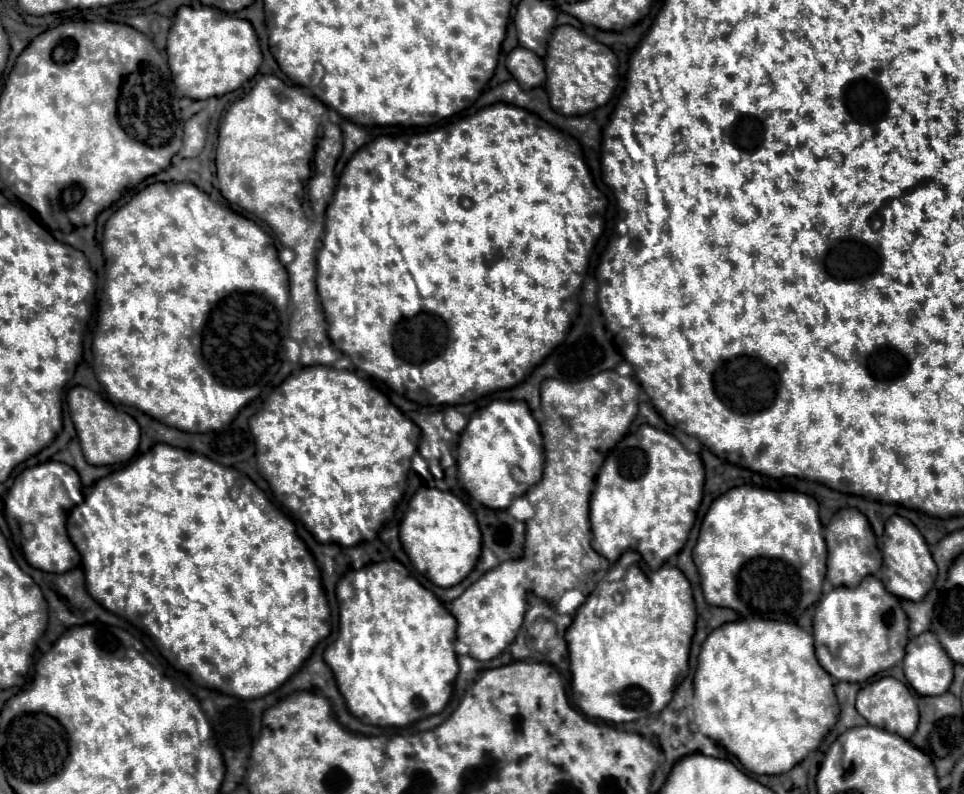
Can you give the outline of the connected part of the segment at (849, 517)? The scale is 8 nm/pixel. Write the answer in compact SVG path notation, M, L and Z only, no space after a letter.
M843 508L839 510L831 522L824 527L824 538L827 542L827 580L833 586L857 586L865 576L875 574L881 566L881 548L877 544L877 536L857 508Z

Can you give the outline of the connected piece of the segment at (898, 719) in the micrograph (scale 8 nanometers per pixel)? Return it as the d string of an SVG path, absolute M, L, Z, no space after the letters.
M891 676L875 680L869 686L859 690L859 694L857 694L857 712L869 724L873 724L877 728L883 728L883 730L889 730L889 732L895 732L905 740L909 740L913 736L913 732L917 730L917 724L919 724L919 710L917 710L915 698L911 696L909 688L903 682L899 682Z

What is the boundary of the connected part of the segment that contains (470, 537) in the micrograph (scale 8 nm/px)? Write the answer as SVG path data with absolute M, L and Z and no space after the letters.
M422 487L415 492L401 522L399 538L413 566L441 588L459 584L481 554L481 532L473 511L455 494L437 488Z

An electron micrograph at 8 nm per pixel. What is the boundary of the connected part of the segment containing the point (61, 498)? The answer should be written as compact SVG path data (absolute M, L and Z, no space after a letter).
M47 461L23 470L5 500L9 522L17 520L21 526L21 548L27 562L43 572L67 572L81 564L81 556L67 536L67 514L84 500L79 475L73 468L57 461Z

